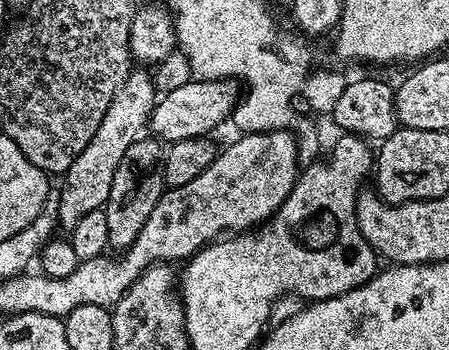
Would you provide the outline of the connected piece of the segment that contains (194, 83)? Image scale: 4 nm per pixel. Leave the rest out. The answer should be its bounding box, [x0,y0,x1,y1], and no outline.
[148,78,241,143]

